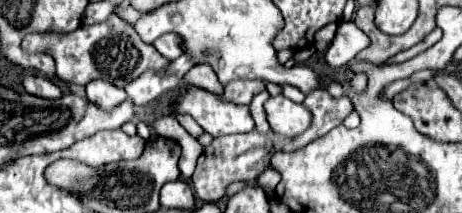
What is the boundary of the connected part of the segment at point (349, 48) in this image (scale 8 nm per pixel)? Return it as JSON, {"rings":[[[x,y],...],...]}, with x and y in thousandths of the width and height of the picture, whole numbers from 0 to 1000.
{"rings":[[[740,99],[732,117],[723,192],[701,249],[701,277],[714,315],[740,315],[762,286],[797,202],[801,183],[788,146],[779,146],[762,99]]]}

